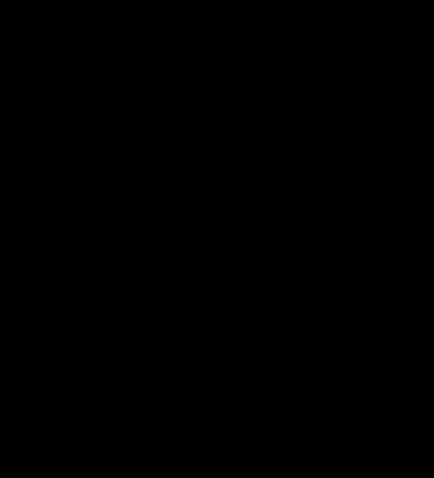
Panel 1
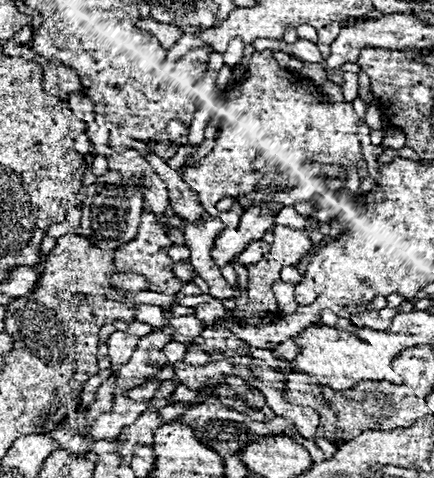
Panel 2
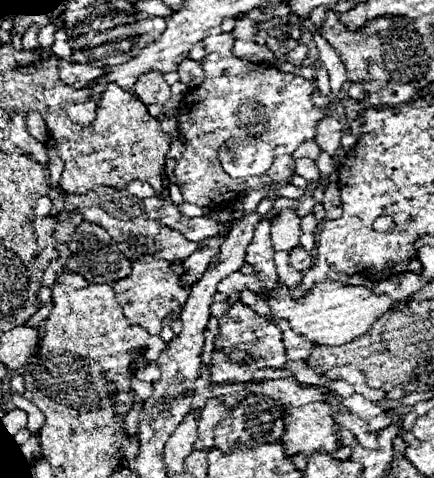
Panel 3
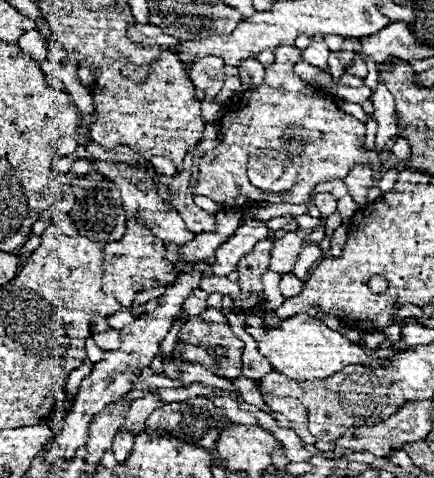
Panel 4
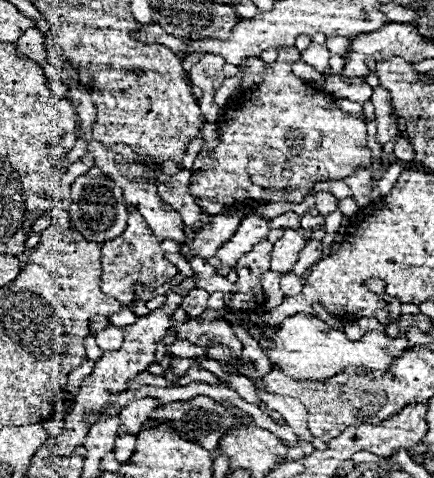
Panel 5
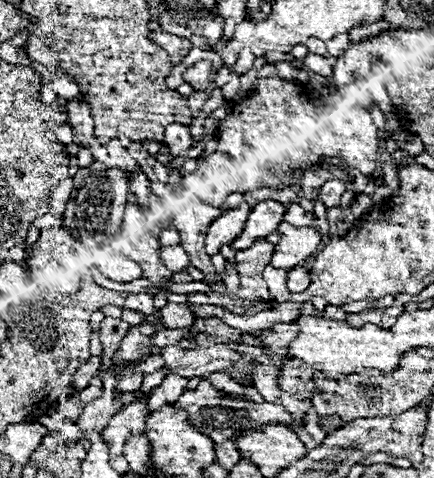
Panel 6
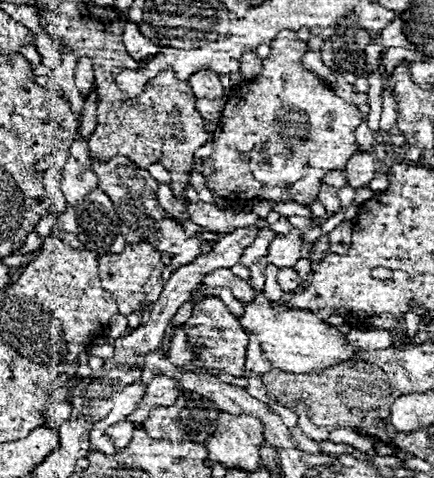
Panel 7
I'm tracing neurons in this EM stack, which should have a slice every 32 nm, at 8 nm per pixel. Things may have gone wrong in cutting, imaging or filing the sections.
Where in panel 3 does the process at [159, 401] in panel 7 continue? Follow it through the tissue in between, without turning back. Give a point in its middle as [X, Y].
[214, 413]

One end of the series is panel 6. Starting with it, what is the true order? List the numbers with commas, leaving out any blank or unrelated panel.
6, 2, 5, 4, 3, 7

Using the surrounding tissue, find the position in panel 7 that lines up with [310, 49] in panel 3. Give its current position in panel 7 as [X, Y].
[373, 85]

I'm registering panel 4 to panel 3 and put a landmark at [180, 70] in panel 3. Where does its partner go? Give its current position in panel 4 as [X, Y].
[241, 68]

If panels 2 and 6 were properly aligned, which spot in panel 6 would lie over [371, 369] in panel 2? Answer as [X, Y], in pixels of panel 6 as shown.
[363, 356]

